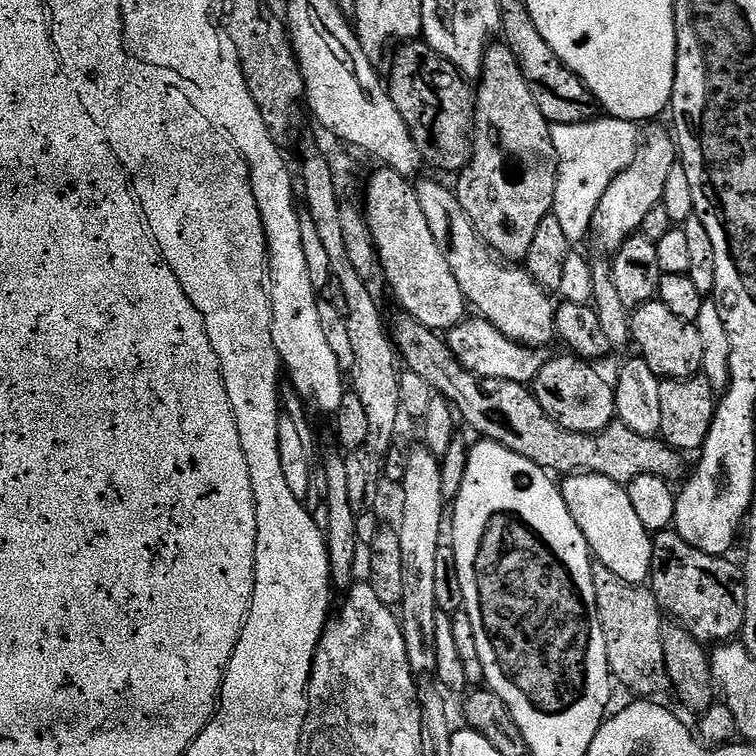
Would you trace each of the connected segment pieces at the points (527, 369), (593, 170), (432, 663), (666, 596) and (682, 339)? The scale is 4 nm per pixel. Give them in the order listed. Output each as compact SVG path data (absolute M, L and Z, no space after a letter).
M465 318L448 329L446 341L454 358L466 370L483 379L504 379L531 385L544 363L550 358L549 353L544 348L530 348L527 344L519 344L506 338L506 334L502 334L502 330L495 328L489 320L475 319Z
M613 116L587 120L581 124L551 125L554 150L558 158L558 178L551 215L556 216L561 223L569 245L580 246L576 244L582 243L586 238L589 239L594 210L598 210L598 202L602 202L602 194L606 194L610 182L614 182L614 178L618 178L618 174L622 174L622 170L626 170L626 166L634 162L634 154L640 149L642 139L641 129L636 128L639 127L633 121L619 120Z
M417 446L408 456L408 461L404 464L404 509L400 512L400 524L398 523L398 531L400 533L400 541L402 542L402 602L398 605L398 616L400 621L400 629L404 632L406 638L406 658L410 658L410 670L418 678L424 676L431 677L435 673L438 666L438 645L437 645L437 623L438 623L438 601L434 587L434 577L437 570L437 554L442 539L440 535L446 532L446 502L442 498L442 474L440 473L440 460L433 456L432 451L423 446Z
M665 530L652 536L652 575L650 587L660 604L661 613L673 616L690 635L704 646L732 642L743 633L746 618L746 586L739 563L732 558L711 556L686 542L674 530Z
M660 299L651 300L631 313L632 339L640 347L639 355L654 370L654 374L665 380L691 380L701 375L704 366L702 334L698 334L695 323L678 318Z

